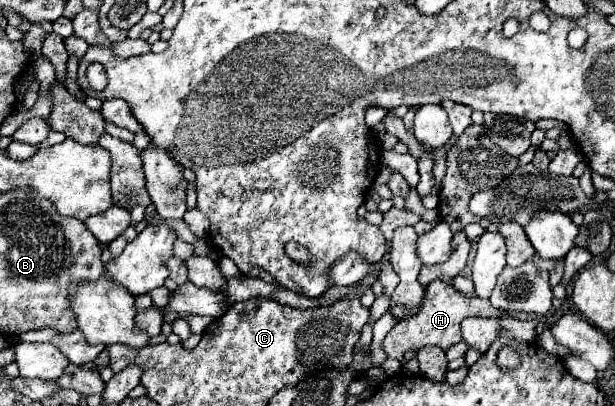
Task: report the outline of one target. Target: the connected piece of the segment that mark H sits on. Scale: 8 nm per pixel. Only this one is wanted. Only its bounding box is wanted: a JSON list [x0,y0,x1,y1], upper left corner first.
[383,280,507,360]

